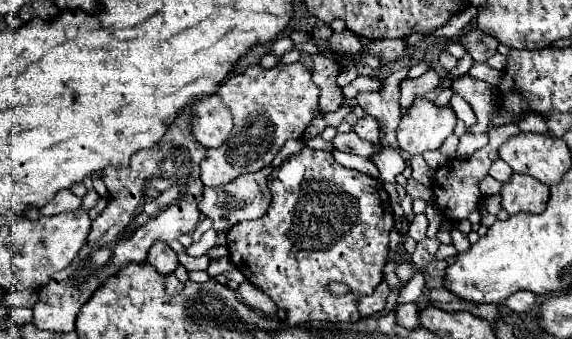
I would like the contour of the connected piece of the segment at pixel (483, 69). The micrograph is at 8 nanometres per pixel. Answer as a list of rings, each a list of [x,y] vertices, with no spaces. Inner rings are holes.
[[[473,63],[473,67],[469,69],[469,75],[471,75],[473,79],[481,79],[481,81],[487,81],[489,85],[499,87],[501,71],[495,71],[495,69],[489,67],[487,63]]]

